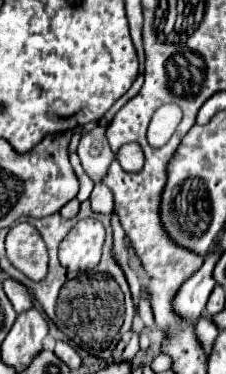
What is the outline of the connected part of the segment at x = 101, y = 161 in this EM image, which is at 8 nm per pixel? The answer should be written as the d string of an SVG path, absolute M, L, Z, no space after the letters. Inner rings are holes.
M95 127L93 131L89 131L89 133L85 133L81 137L77 155L79 155L85 171L89 173L89 177L95 183L101 181L103 173L107 173L107 167L115 159L113 151L109 149L109 143L107 143L103 127Z

